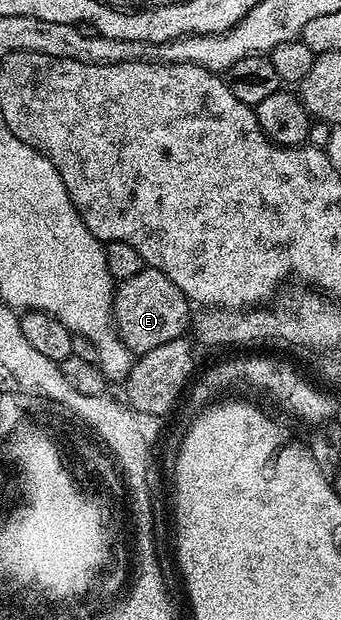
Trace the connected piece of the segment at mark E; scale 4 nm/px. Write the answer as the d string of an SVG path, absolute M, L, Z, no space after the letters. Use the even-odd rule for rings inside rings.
M143 267L140 275L117 282L114 290L114 330L130 348L131 354L141 355L183 336L192 321L190 308L190 298L176 287L176 283L172 283L172 279L168 279L168 275Z

